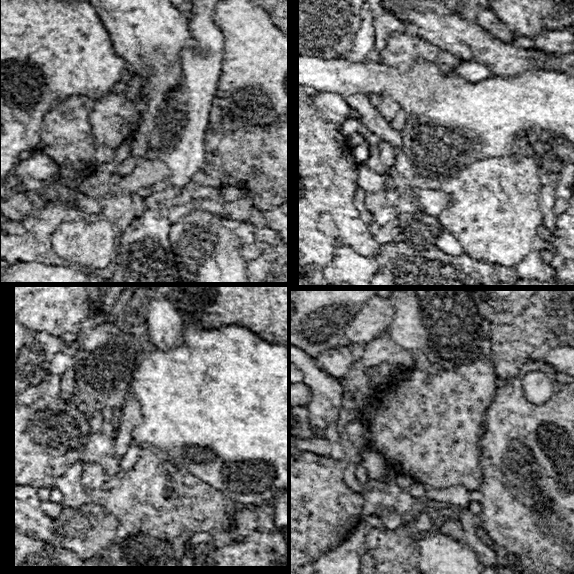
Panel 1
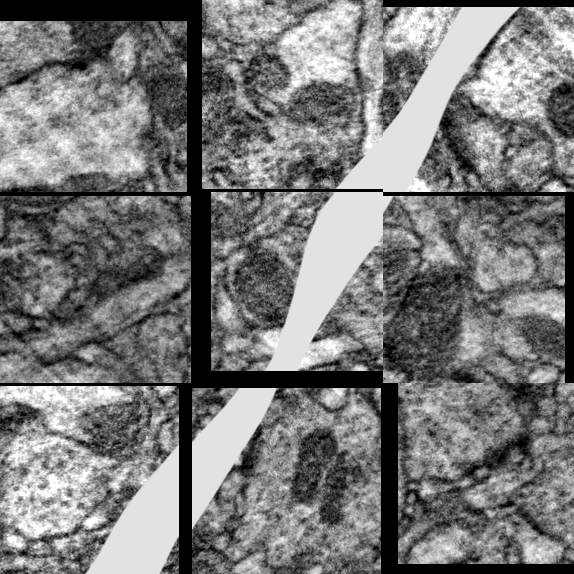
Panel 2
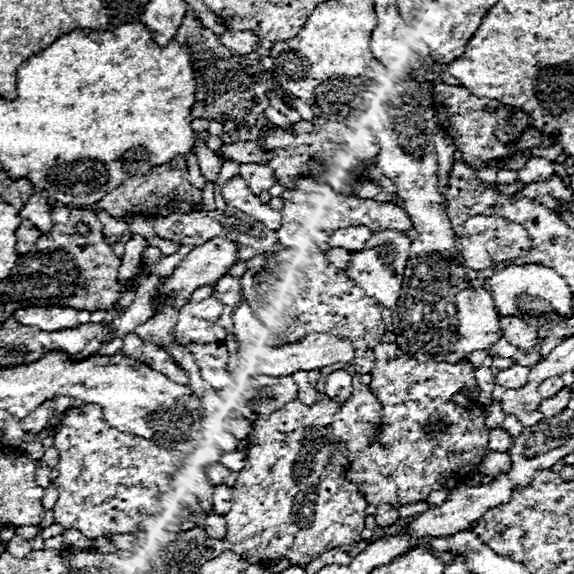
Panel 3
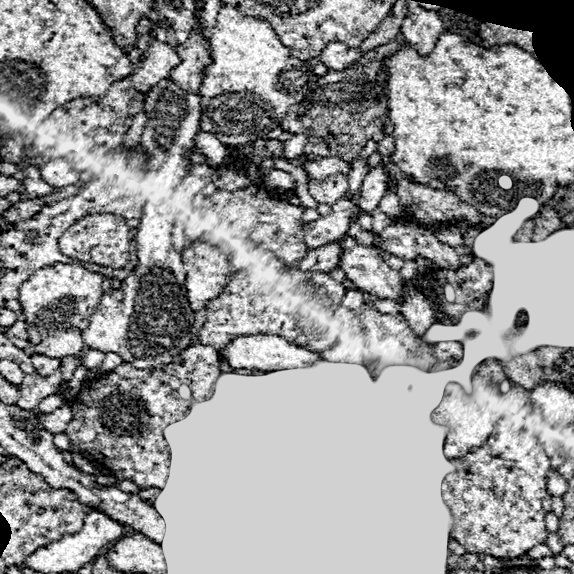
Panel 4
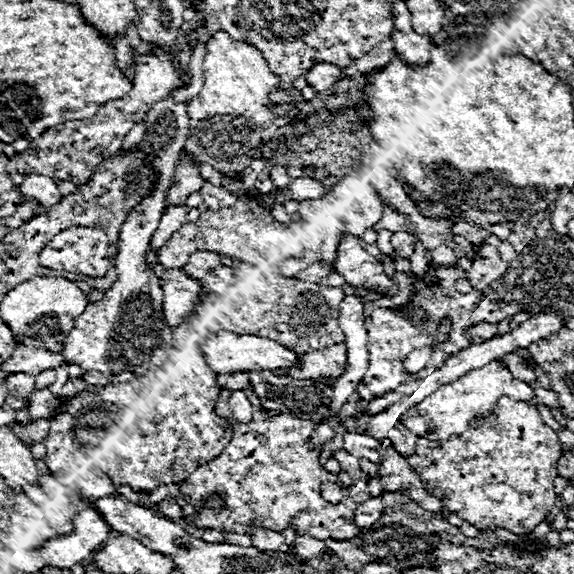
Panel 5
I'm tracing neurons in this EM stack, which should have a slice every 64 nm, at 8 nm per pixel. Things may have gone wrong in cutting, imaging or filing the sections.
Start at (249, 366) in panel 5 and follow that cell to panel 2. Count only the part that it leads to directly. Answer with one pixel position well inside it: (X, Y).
(331, 348)

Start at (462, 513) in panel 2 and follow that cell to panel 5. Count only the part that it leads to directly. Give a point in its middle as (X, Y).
(90, 531)

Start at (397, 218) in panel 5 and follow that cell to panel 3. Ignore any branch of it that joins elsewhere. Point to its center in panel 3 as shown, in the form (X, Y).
(195, 179)

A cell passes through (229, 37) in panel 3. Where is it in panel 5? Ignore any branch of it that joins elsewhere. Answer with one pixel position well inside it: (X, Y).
(323, 77)

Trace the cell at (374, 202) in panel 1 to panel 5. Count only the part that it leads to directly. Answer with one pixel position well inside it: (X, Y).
(349, 464)

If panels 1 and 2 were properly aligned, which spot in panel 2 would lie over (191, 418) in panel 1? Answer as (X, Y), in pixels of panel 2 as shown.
(90, 151)

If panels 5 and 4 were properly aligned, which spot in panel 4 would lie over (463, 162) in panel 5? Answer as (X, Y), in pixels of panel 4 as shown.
(460, 154)

